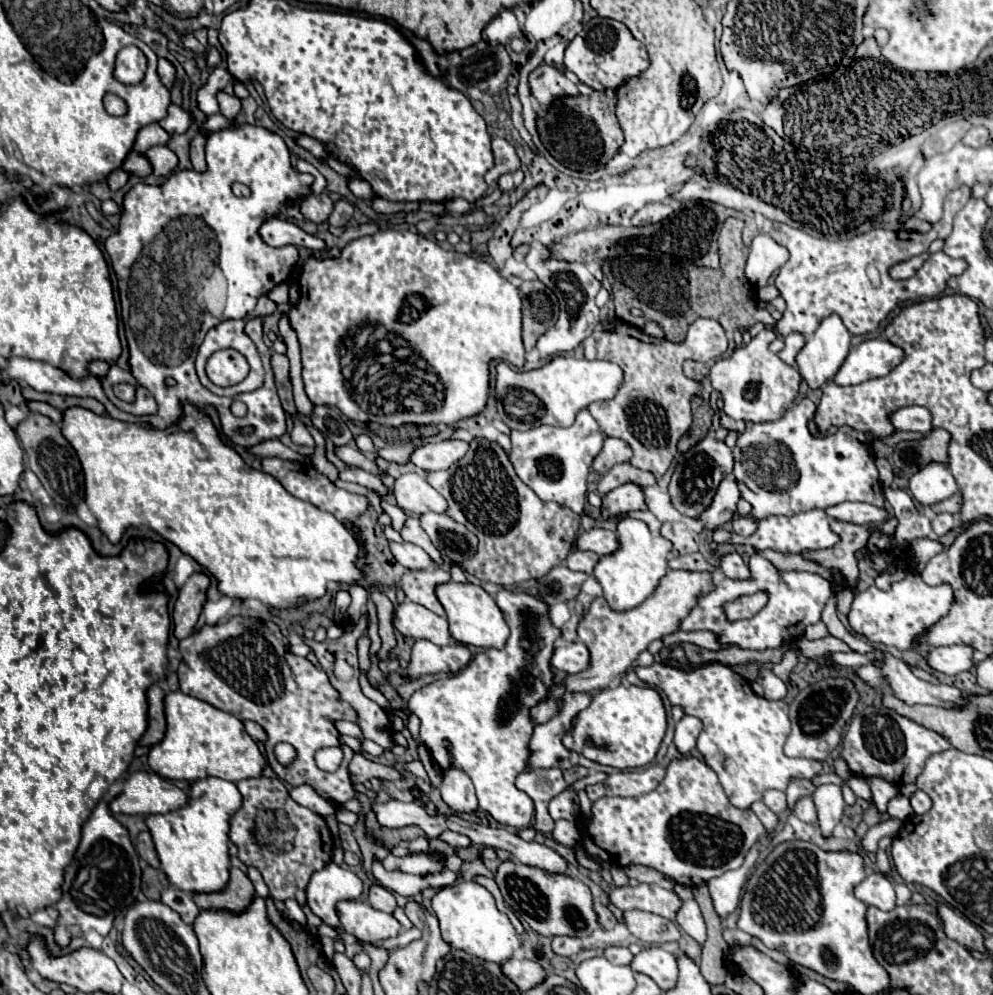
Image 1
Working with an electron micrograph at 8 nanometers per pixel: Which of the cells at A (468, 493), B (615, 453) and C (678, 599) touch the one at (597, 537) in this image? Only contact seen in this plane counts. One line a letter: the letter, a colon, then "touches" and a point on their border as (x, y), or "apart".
A: touches (576, 539)
B: apart
C: apart

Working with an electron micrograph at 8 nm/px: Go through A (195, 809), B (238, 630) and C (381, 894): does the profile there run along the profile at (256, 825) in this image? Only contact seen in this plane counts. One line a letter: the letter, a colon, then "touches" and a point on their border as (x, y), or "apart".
A: touches (236, 810)
B: touches (279, 778)
C: apart

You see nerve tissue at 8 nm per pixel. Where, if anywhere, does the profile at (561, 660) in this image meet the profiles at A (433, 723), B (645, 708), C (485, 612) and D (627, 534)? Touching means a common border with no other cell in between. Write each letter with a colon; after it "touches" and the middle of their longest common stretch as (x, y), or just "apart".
A: touches (550, 663)
B: apart
C: apart
D: apart

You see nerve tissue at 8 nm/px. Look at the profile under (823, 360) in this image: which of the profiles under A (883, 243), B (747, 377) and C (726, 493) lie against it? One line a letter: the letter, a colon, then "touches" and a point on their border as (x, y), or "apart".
A: touches (841, 320)
B: touches (800, 374)
C: apart

